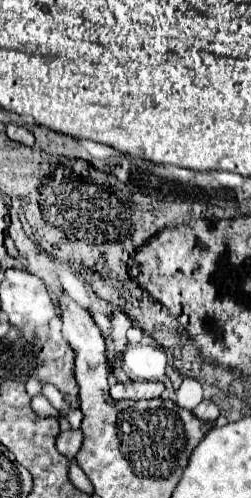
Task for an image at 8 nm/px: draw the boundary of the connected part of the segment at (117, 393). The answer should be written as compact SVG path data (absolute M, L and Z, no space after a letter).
M116 382L110 386L110 396L114 400L142 400L160 398L164 392L162 382Z

